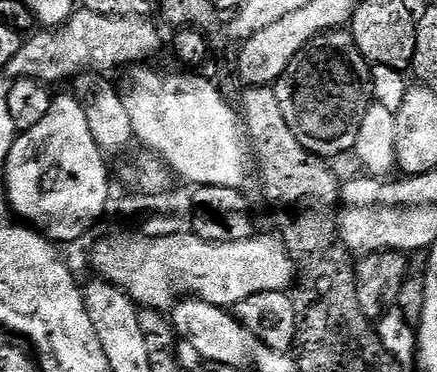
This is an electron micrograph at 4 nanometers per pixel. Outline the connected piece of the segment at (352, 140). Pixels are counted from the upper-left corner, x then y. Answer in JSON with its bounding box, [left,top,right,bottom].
[274,31,373,159]

